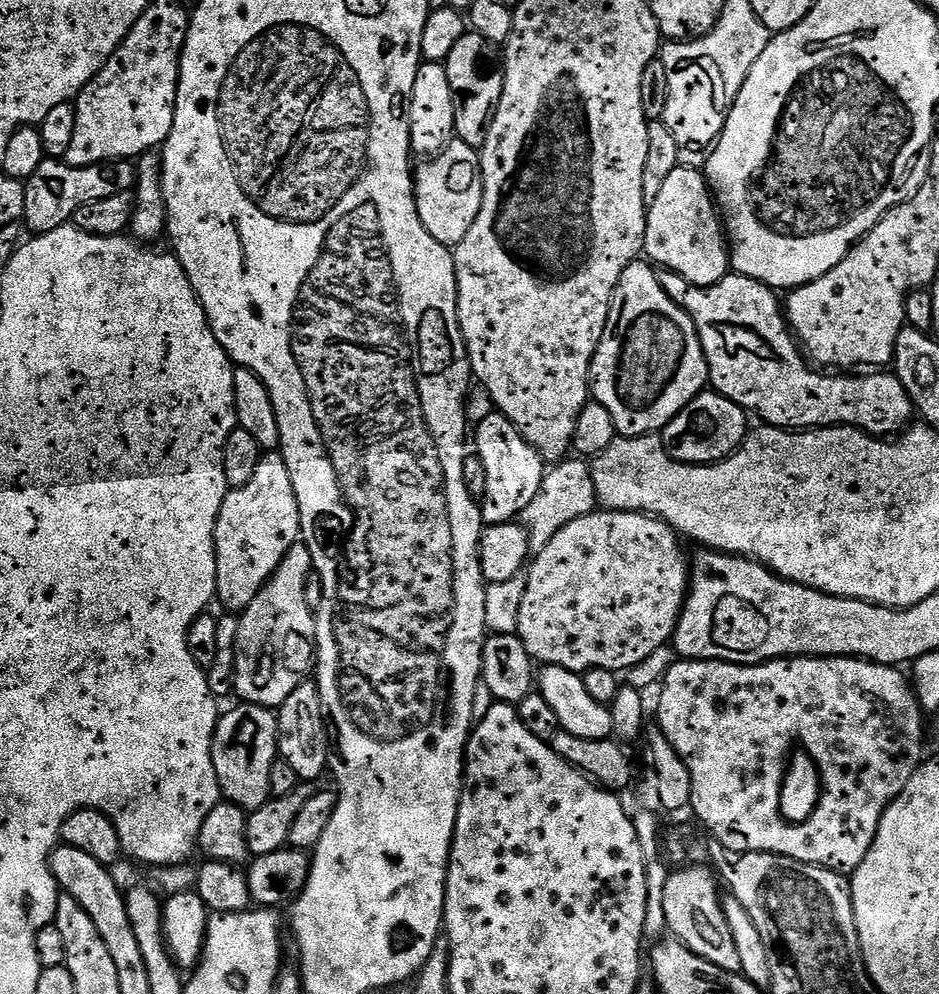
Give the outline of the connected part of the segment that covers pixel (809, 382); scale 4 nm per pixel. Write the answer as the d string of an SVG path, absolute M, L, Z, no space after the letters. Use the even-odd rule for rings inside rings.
M667 270L657 271L656 277L662 286L662 290L666 290L666 294L670 297L679 308L685 308L690 314L690 318L694 322L694 326L698 330L698 338L702 342L702 350L706 354L706 362L708 363L708 382L715 391L721 392L726 398L730 398L730 402L734 402L738 406L742 406L745 412L756 416L757 421L763 422L765 425L773 428L786 428L789 430L811 430L814 428L835 428L843 426L845 428L857 428L860 432L867 432L869 436L877 438L892 438L909 427L914 420L914 409L910 394L906 394L906 386L902 386L902 382L888 370L872 370L867 374L828 374L832 376L823 376L823 371L817 370L806 359L805 353L802 351L801 345L798 343L793 331L788 326L788 317L785 309L782 307L780 300L775 291L769 288L767 284L763 284L760 280L752 280L748 276L739 274L729 274L722 277L717 284L709 288L693 288L690 282L686 282L686 278L682 278L678 274Z

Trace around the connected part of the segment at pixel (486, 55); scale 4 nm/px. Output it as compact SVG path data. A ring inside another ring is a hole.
M468 30L454 45L454 50L450 50L443 65L446 78L450 78L450 90L454 94L455 139L479 150L484 147L488 128L494 122L498 102L504 93L504 61L501 49L482 38L482 34Z

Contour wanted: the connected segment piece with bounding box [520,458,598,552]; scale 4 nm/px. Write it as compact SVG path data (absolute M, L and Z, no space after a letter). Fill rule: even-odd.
M566 458L555 463L544 476L542 486L533 501L521 512L520 522L529 532L529 549L537 552L545 548L546 543L554 538L558 530L562 530L572 521L588 516L595 511L598 501L592 471L589 463L582 458Z

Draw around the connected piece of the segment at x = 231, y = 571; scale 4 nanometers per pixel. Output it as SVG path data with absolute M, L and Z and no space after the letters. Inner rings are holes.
M279 451L264 452L258 462L258 470L254 470L254 478L250 478L250 482L246 482L246 486L231 489L228 497L222 502L222 510L218 514L218 522L216 523L216 600L219 603L224 603L228 607L225 609L229 613L243 612L250 606L250 602L254 602L254 598L260 593L264 583L276 573L282 558L286 558L290 546L294 546L300 539L300 511L298 510L298 498L294 494L294 482L290 482L290 470L286 470L286 462Z

